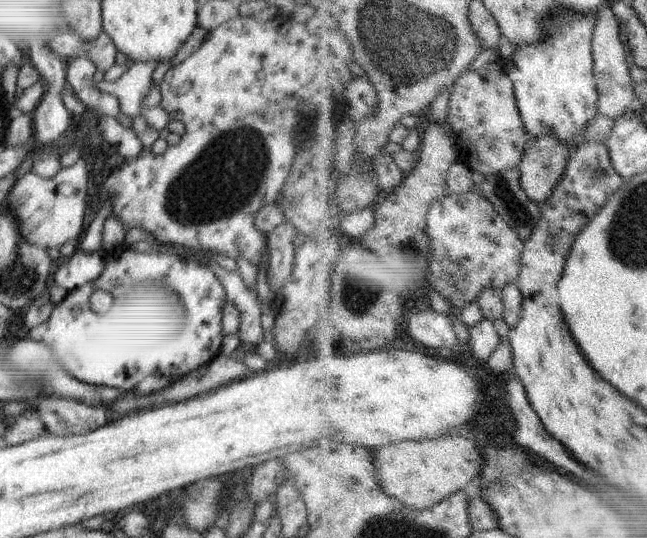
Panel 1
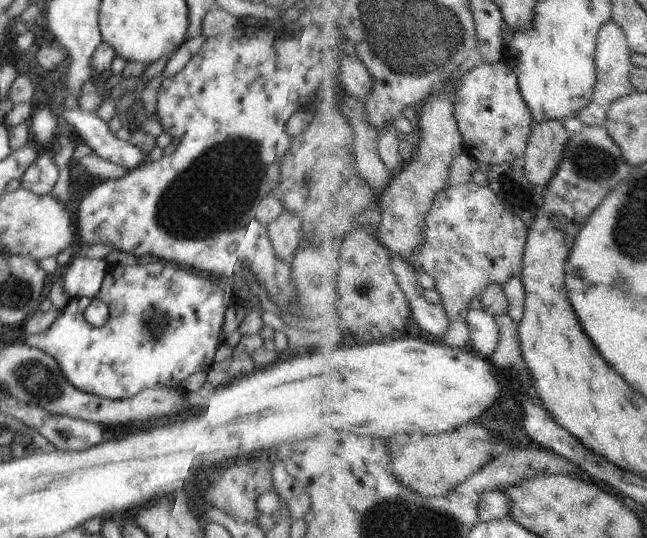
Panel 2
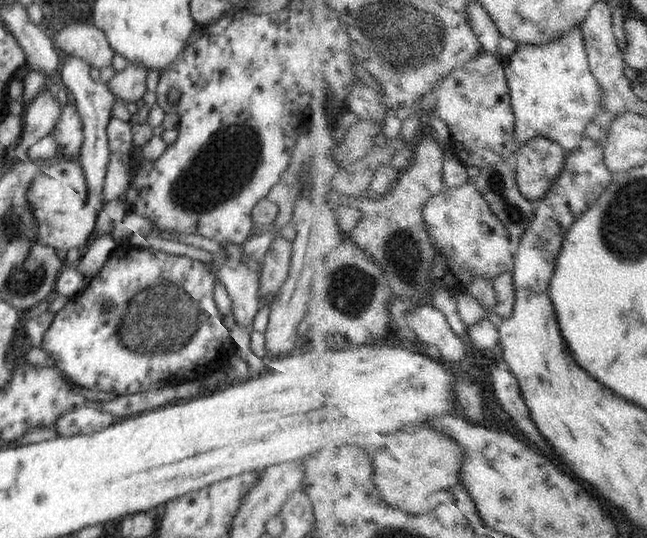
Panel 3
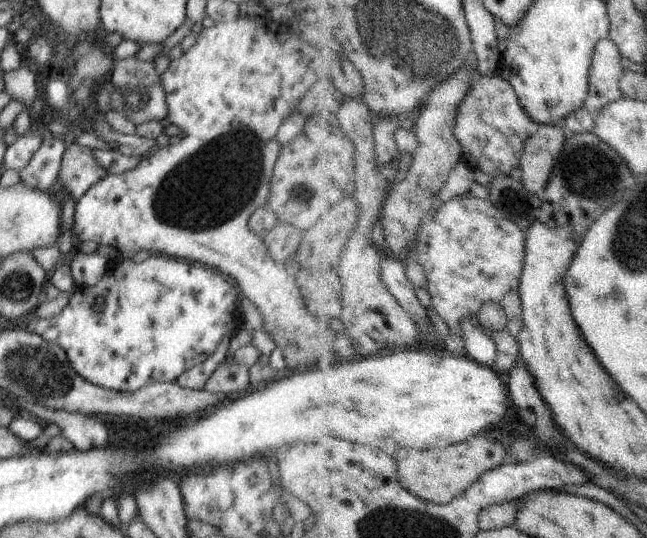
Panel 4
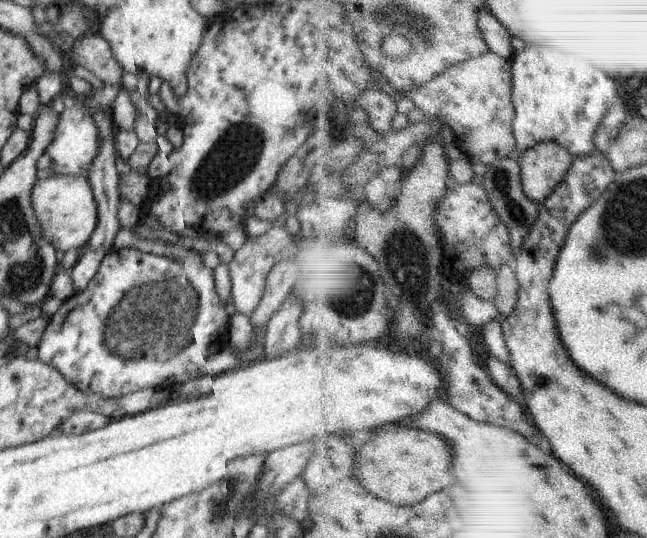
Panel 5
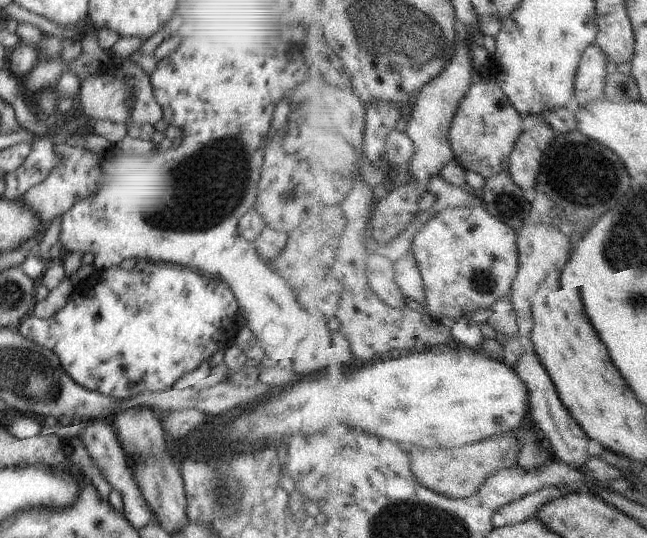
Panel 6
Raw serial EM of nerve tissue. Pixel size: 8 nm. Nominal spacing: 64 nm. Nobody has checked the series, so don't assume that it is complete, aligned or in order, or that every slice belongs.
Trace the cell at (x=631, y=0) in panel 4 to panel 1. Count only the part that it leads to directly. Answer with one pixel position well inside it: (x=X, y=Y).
(x=646, y=55)

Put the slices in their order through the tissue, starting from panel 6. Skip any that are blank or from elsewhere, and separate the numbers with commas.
6, 4, 2, 1, 3, 5

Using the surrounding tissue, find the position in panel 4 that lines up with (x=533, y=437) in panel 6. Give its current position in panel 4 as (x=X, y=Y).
(x=524, y=440)

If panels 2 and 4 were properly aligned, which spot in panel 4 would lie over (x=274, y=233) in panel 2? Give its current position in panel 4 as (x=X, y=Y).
(x=271, y=243)

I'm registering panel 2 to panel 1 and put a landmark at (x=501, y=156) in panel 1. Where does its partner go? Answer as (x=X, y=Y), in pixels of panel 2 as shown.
(x=504, y=146)

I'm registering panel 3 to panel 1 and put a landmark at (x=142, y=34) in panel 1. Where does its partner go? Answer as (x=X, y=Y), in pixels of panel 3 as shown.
(x=136, y=30)

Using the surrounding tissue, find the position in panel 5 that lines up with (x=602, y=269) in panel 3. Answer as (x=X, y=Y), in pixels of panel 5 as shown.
(x=606, y=266)

